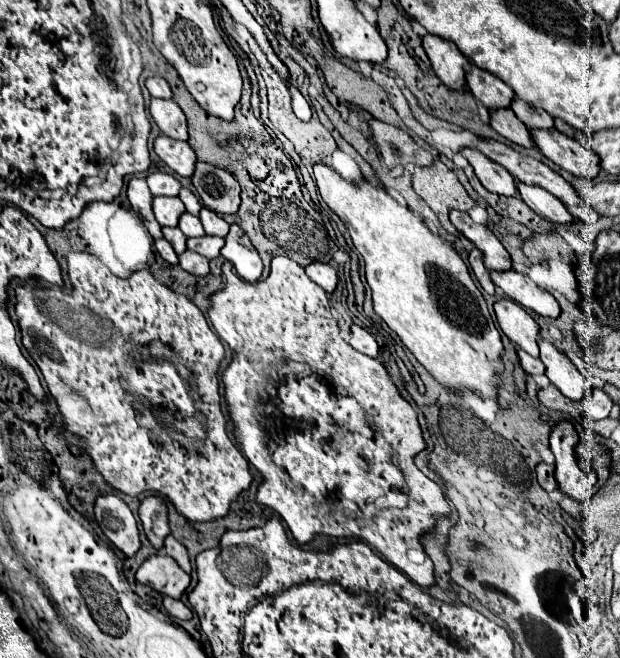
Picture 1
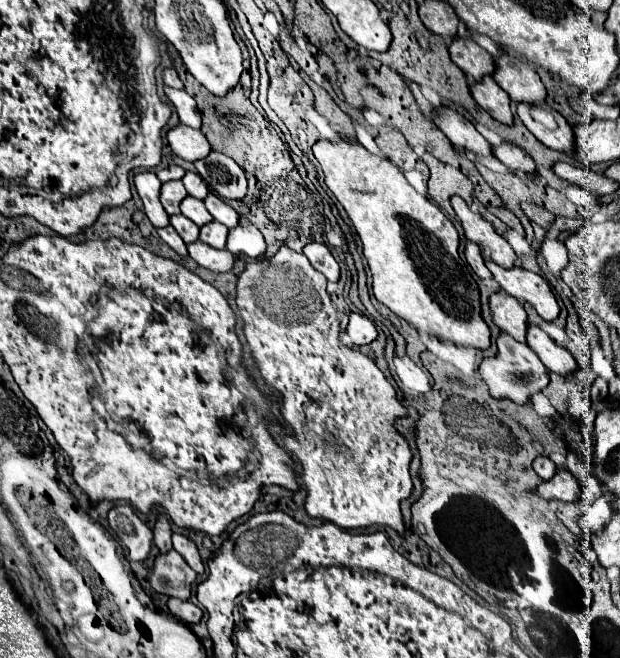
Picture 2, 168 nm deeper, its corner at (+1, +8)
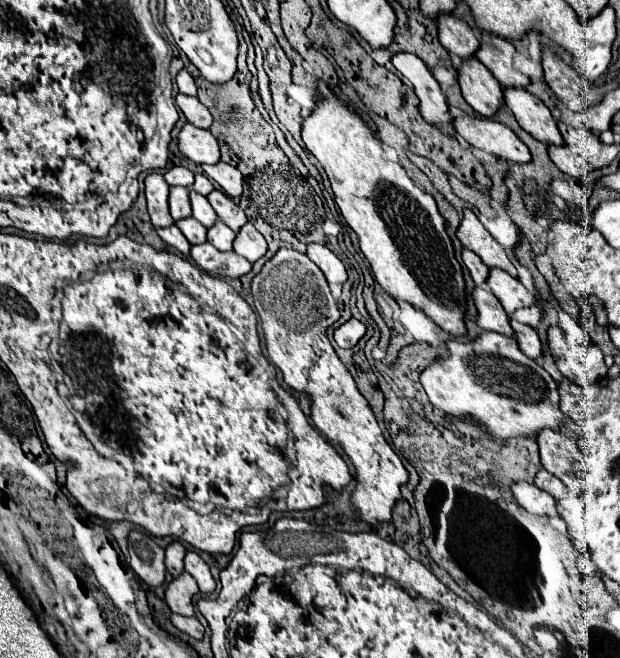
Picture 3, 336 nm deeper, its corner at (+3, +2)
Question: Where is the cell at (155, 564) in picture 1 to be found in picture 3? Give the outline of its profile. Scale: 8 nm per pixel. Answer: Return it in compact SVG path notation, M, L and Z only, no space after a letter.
M181 572L177 578L173 578L167 588L165 588L165 602L167 606L181 614L181 616L193 616L195 614L195 606L193 606L193 598L197 594L197 582L193 582L191 574Z

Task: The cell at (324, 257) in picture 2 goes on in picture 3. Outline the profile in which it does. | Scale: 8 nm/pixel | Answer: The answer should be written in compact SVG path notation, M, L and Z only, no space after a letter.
M309 244L307 256L323 270L329 284L343 284L347 280L347 270L343 262L325 244Z

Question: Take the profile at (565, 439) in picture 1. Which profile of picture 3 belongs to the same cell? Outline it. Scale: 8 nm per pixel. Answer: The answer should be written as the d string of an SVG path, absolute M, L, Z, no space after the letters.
M515 482L511 486L515 500L531 514L555 516L555 498L545 490L525 490L525 482Z

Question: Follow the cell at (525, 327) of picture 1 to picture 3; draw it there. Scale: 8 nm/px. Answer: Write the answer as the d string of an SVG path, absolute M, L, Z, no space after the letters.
M475 288L473 292L475 302L477 302L477 324L483 330L491 330L491 332L499 332L505 336L515 336L511 324L509 324L509 316L505 314L505 310L501 310L501 302L497 302L497 296L493 292Z

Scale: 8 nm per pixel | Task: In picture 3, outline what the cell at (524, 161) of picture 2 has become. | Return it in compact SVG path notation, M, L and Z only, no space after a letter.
M455 118L457 132L475 148L485 150L505 162L531 162L529 148L503 124L491 118Z

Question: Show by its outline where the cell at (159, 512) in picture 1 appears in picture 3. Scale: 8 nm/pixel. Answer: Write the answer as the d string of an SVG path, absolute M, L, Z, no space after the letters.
M171 542L165 548L165 566L171 576L183 572L183 556L185 556L185 548L179 542Z

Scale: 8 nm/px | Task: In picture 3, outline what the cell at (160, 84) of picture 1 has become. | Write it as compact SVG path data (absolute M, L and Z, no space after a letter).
M181 70L177 76L175 76L175 84L179 88L181 94L187 94L187 96L195 96L197 94L197 88L195 88L195 82L191 78L191 74L187 70Z

